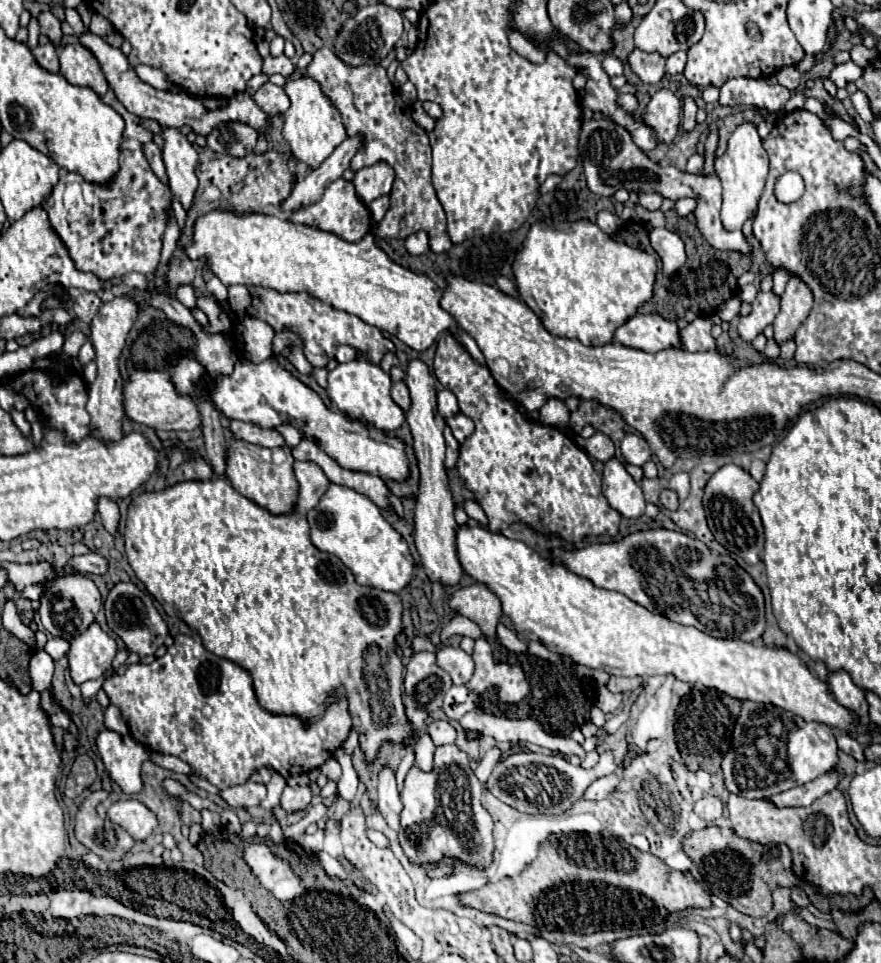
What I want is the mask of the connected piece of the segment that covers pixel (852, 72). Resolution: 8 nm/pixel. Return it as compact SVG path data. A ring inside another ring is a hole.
M849 61L845 65L837 65L831 71L831 79L837 87L845 87L847 81L857 81L861 75L863 75L863 67L855 65L853 61Z

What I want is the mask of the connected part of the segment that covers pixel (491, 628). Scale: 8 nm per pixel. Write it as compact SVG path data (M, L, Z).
M473 583L471 587L457 589L449 603L457 613L475 621L485 639L495 637L495 627L501 617L501 603L485 585Z

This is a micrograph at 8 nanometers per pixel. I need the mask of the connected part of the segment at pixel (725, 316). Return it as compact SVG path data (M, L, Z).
M733 297L733 299L725 301L725 303L717 309L717 315L719 315L723 321L731 321L731 319L739 313L739 305L741 305L741 299L739 299L739 297Z

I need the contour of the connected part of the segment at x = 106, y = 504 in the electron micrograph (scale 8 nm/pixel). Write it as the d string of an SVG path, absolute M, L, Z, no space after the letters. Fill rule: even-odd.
M99 499L99 515L101 515L103 527L111 535L115 535L117 533L117 527L119 527L119 521L121 521L121 513L119 513L117 503L111 501L111 499Z

